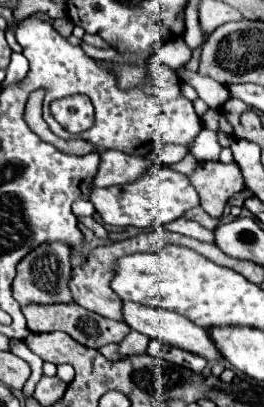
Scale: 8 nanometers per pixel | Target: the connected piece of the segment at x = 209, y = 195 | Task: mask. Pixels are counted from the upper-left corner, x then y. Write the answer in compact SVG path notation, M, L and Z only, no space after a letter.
M201 162L187 178L197 190L203 210L213 218L221 218L227 198L241 192L245 186L241 170L235 162Z

